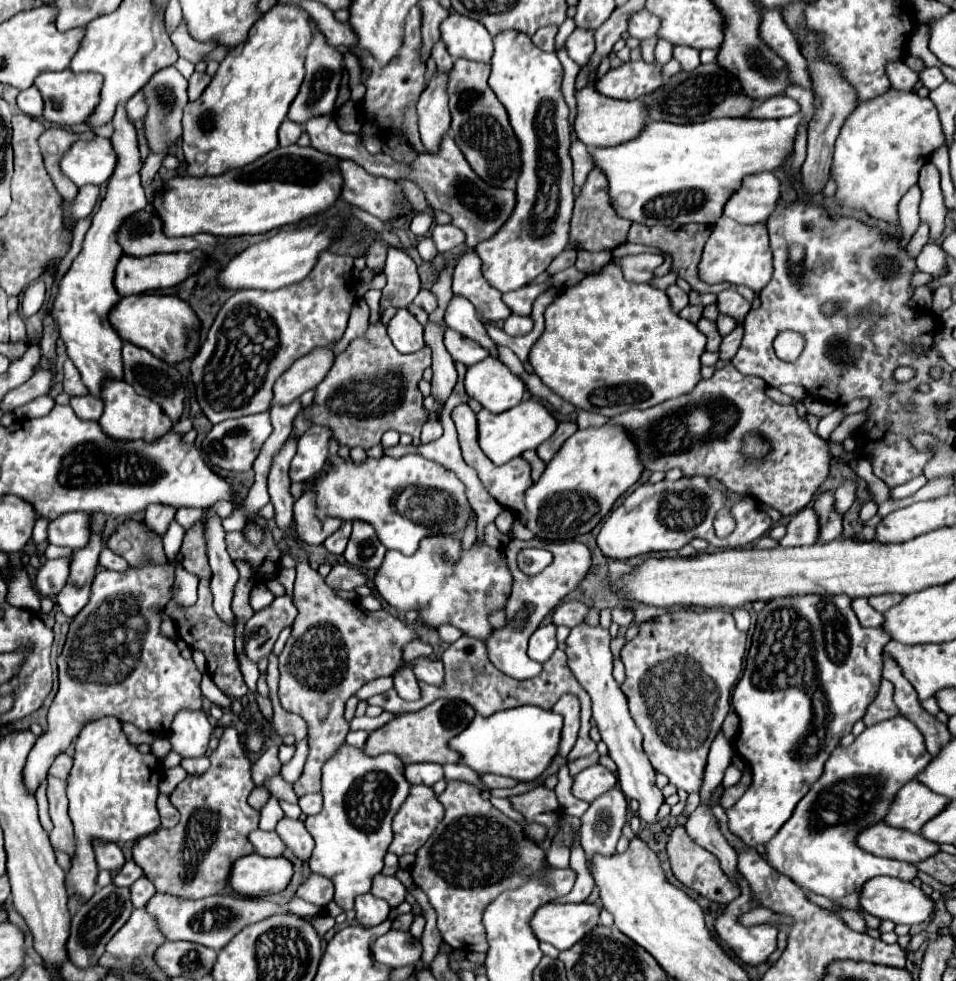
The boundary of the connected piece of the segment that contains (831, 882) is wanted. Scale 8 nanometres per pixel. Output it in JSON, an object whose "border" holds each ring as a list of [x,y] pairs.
{"border":[[[904,715],[866,727],[850,747],[836,747],[832,751],[822,777],[800,799],[792,817],[766,843],[768,865],[790,877],[800,889],[834,901],[848,893],[858,893],[876,875],[914,881],[918,871],[912,863],[866,853],[854,845],[854,835],[882,821],[896,791],[912,781],[930,759],[932,755],[924,747],[922,733]]]}

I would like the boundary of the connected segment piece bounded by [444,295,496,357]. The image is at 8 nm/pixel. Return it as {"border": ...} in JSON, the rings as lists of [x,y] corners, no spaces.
{"border":[[[454,295],[448,303],[448,309],[446,309],[446,315],[444,315],[444,321],[446,321],[446,327],[478,341],[482,347],[490,349],[490,353],[496,357],[496,349],[494,349],[494,341],[488,337],[482,321],[478,319],[476,315],[476,309],[474,305],[460,297],[460,295]]]}

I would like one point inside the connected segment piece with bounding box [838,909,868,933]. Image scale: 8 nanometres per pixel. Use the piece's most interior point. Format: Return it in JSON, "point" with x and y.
{"point":[853,919]}

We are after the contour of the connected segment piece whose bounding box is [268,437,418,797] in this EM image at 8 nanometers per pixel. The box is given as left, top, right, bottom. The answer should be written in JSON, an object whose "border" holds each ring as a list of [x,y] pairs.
{"border":[[[288,437],[286,445],[272,457],[268,493],[270,503],[274,505],[274,521],[284,533],[286,551],[296,559],[296,583],[294,583],[294,605],[298,607],[298,617],[292,625],[292,635],[286,641],[284,651],[280,653],[280,705],[298,713],[308,723],[310,755],[304,765],[302,777],[294,783],[298,797],[320,791],[320,769],[322,765],[342,747],[348,735],[348,721],[344,719],[344,703],[352,697],[362,685],[382,675],[394,675],[402,663],[404,647],[410,641],[416,641],[416,631],[390,615],[388,611],[368,611],[360,603],[350,599],[340,599],[324,583],[316,569],[308,563],[308,553],[302,543],[290,533],[292,525],[292,505],[288,467],[296,453],[296,437]]]}

